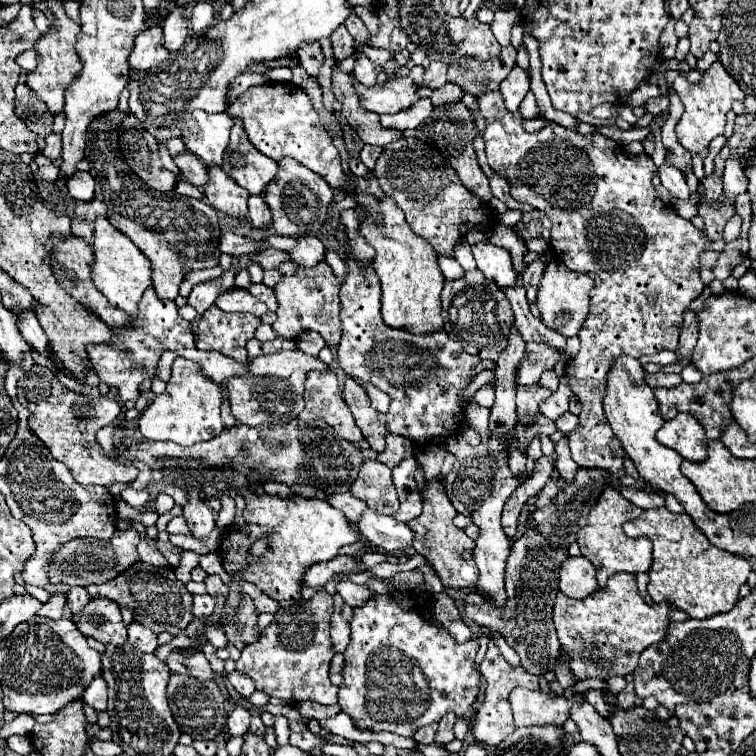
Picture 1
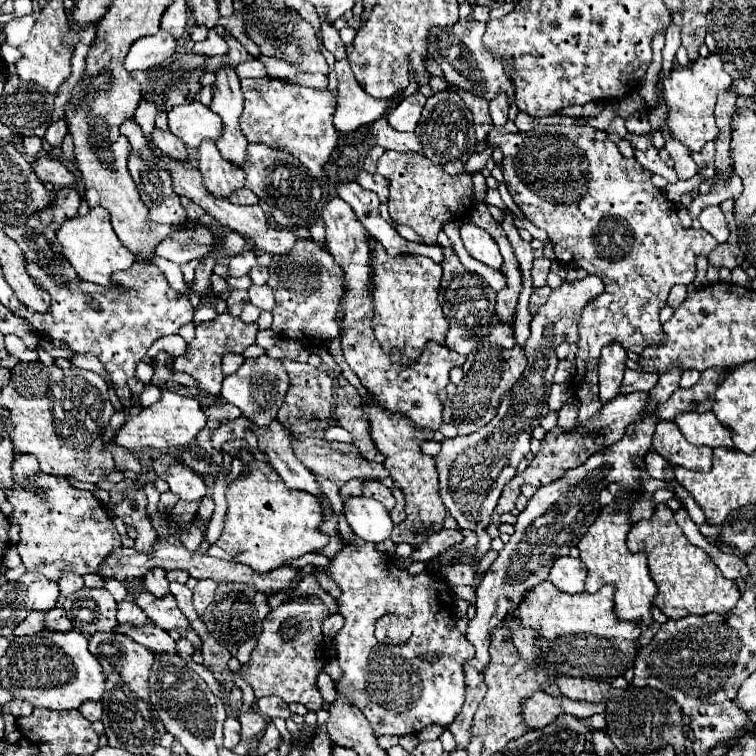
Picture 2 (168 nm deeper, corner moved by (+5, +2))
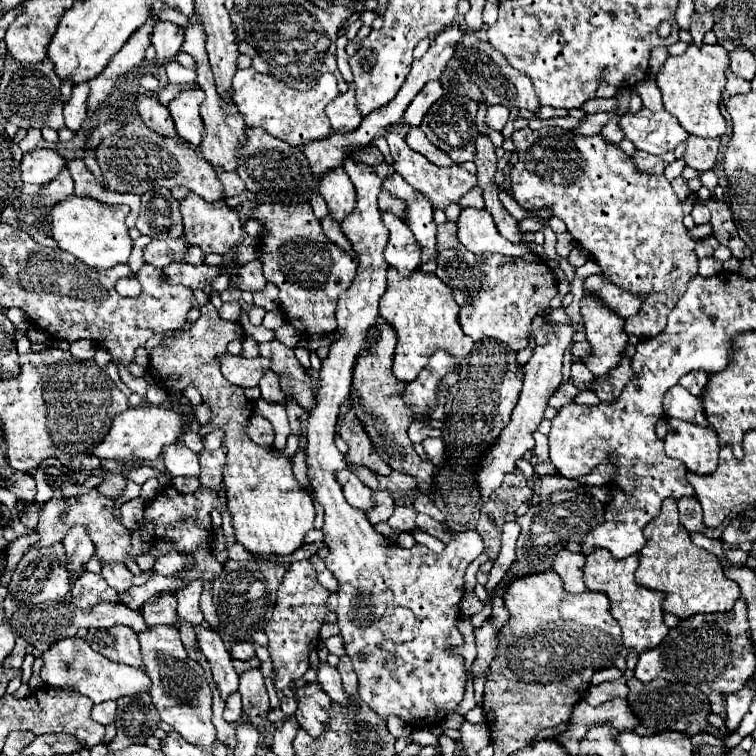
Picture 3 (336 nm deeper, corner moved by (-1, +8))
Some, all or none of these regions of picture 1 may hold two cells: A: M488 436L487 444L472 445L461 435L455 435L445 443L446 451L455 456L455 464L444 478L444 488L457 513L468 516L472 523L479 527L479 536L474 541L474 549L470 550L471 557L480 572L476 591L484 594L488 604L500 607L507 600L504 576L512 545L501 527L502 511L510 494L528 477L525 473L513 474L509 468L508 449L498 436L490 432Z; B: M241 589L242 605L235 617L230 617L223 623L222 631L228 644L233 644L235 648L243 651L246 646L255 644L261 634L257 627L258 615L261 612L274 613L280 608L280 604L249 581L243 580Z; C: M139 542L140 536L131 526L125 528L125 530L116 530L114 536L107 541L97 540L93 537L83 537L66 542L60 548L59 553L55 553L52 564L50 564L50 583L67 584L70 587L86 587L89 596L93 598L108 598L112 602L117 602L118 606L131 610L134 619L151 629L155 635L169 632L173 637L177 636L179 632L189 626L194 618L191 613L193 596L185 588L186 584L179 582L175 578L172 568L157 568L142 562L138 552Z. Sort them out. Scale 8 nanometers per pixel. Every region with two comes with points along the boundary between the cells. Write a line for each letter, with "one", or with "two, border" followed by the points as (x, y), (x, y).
A: one
B: two, border (242, 593), (246, 593), (251, 598), (257, 615)
C: two, border (140, 561), (129, 566), (106, 582), (90, 584), (86, 587)

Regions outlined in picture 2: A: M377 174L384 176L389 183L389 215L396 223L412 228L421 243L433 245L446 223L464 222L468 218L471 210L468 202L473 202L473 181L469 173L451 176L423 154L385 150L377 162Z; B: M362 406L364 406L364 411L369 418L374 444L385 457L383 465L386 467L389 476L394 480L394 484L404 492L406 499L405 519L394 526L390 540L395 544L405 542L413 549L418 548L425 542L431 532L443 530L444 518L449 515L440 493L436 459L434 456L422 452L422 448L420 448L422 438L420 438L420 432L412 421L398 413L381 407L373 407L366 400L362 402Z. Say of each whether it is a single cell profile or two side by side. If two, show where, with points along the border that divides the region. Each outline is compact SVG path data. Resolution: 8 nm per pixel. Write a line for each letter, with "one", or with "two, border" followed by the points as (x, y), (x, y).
A: one
B: one

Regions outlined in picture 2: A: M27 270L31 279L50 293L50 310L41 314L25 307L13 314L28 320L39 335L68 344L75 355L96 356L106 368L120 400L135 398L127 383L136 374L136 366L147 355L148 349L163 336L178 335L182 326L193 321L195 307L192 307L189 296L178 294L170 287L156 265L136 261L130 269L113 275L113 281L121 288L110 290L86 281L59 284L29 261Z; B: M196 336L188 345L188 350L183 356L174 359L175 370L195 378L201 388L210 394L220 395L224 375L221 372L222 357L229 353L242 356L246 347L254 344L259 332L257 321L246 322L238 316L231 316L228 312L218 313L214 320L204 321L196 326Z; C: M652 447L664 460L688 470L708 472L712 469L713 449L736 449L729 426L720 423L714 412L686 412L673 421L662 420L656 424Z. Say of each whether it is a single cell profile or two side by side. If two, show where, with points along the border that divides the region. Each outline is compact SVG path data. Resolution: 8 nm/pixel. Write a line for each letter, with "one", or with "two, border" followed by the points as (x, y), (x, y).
A: one
B: one
C: two, border (673, 420), (681, 433), (691, 443), (704, 444), (713, 448)

